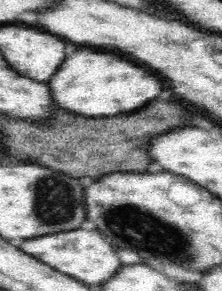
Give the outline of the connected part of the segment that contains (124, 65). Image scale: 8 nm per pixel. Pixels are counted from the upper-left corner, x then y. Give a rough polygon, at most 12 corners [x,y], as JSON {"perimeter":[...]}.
{"perimeter":[[97,47],[71,49],[49,82],[60,108],[131,114],[163,76]]}

